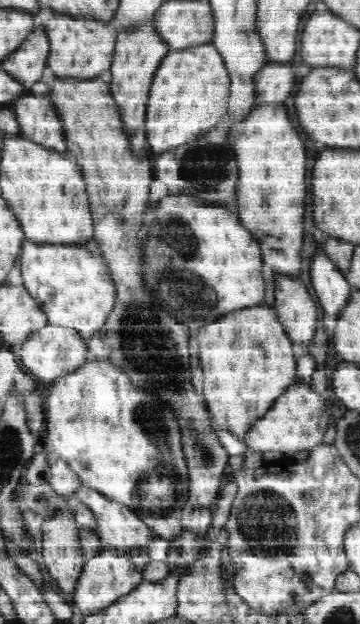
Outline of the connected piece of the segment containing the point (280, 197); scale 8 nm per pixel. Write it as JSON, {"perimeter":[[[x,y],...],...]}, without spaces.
{"perimeter":[[[270,103],[258,105],[258,114],[254,114],[254,118],[250,118],[250,122],[242,120],[242,126],[238,126],[238,158],[242,158],[242,186],[238,186],[238,194],[242,194],[242,206],[236,206],[238,220],[253,234],[260,246],[262,260],[268,266],[274,269],[274,273],[282,272],[286,274],[298,274],[300,266],[302,266],[302,240],[304,240],[304,208],[306,208],[306,196],[308,196],[308,184],[306,184],[306,146],[302,144],[298,130],[294,126],[294,122],[290,120],[288,108],[282,106],[282,103]]]}

